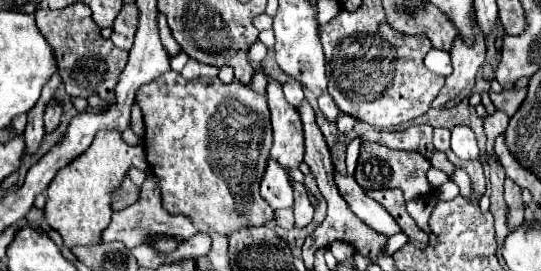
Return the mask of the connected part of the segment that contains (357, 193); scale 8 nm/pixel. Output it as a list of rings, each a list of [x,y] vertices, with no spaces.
[[[335,171],[335,181],[337,181],[337,189],[341,193],[341,197],[345,197],[349,209],[361,219],[365,221],[369,227],[373,227],[375,231],[391,237],[395,235],[399,229],[399,225],[395,223],[395,219],[371,197],[365,195],[365,191],[357,185],[357,181],[353,177],[345,177],[339,171]]]

